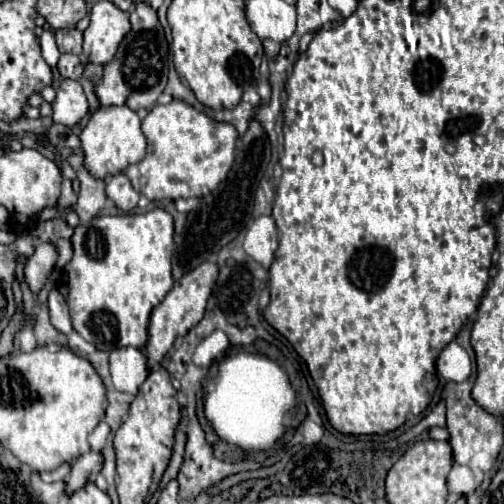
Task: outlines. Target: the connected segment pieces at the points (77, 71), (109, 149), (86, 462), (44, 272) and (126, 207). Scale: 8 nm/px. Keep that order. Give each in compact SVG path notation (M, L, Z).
M61 55L59 63L57 63L57 69L61 73L63 79L81 79L81 73L83 73L83 63L77 55Z
M101 105L91 115L79 139L85 151L85 167L89 167L89 171L93 171L93 175L99 179L105 179L107 173L123 171L127 165L137 163L145 157L145 135L141 133L141 119L127 105Z
M89 451L89 453L81 455L71 465L71 475L69 475L69 481L67 481L67 495L81 489L85 483L95 481L97 467L99 467L99 471L103 467L103 453L101 451Z
M39 243L35 253L27 259L25 265L25 283L29 285L31 293L37 295L45 281L49 279L57 261L57 251L53 243Z
M119 173L115 175L111 181L107 181L107 187L105 187L105 193L109 195L109 199L113 199L113 203L123 209L125 213L133 211L137 207L137 201L139 201L139 193L133 189L131 181Z

